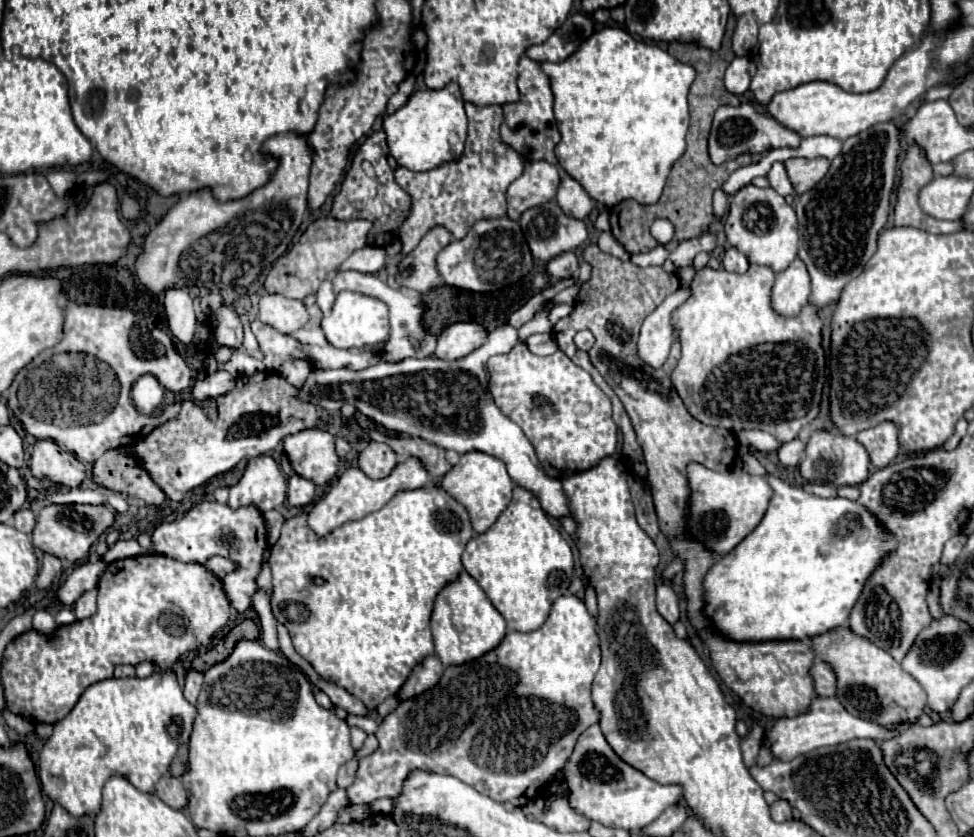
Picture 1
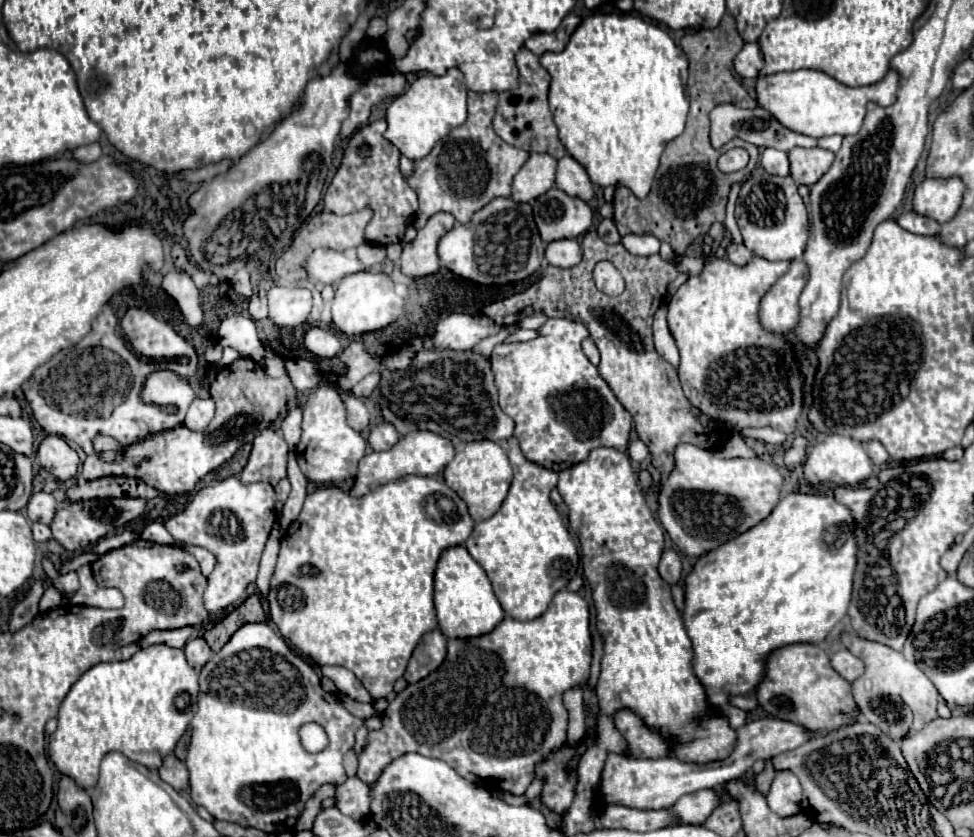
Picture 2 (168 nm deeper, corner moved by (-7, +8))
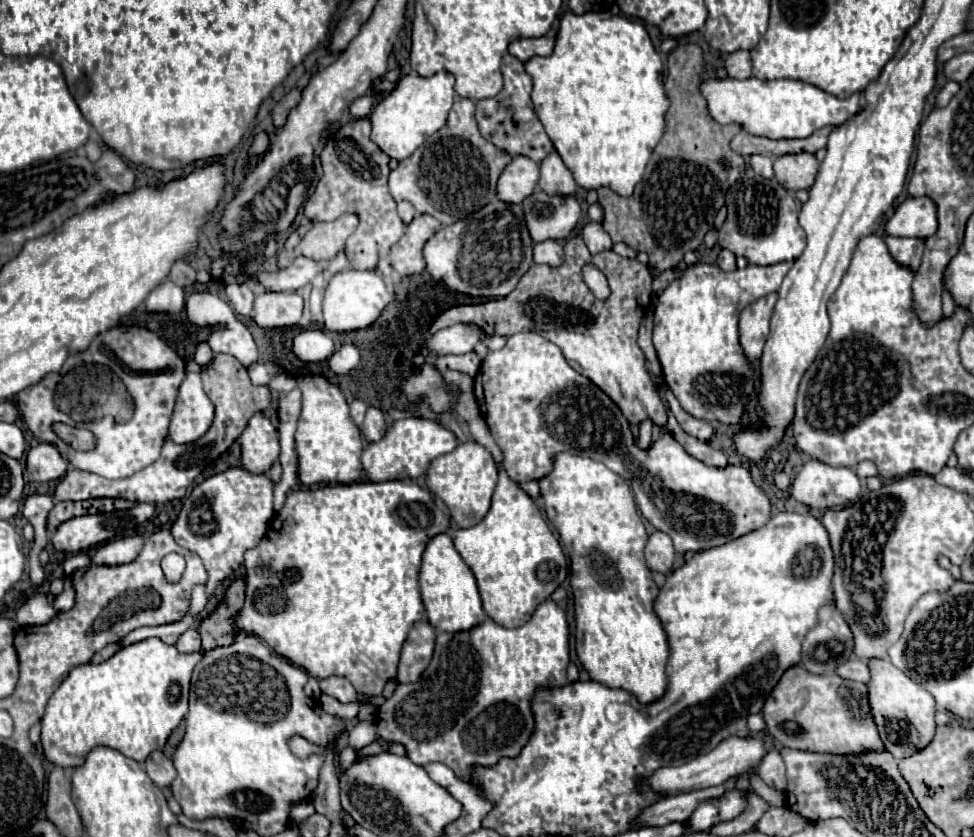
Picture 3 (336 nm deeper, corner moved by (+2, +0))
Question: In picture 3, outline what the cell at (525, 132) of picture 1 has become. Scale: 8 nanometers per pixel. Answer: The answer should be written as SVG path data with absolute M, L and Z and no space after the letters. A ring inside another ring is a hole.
M504 54L502 58L502 76L504 76L504 88L500 90L500 94L476 102L478 130L488 142L502 148L510 156L526 156L534 162L542 162L552 152L554 146L532 108L532 100L530 100L532 78L526 74L524 64L510 54Z

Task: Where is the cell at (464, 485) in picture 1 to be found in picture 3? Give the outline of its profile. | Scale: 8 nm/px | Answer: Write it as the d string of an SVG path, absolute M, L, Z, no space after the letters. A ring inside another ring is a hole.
M478 442L458 444L452 452L434 458L426 472L428 490L448 506L450 518L452 522L456 522L458 528L470 528L486 516L496 488L496 480L498 480L496 462L492 454Z

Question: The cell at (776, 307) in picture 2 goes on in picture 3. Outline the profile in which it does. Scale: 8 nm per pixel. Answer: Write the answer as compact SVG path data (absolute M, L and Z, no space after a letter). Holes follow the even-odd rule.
M768 294L740 312L738 332L740 332L740 346L748 360L758 360L768 338L770 316L774 312L776 294Z

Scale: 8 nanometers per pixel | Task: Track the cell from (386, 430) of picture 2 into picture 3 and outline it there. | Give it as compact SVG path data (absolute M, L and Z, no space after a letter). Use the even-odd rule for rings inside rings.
M374 406L368 408L366 418L360 424L360 432L366 436L368 442L378 442L384 436L386 422L384 422L384 414L380 408L374 408Z

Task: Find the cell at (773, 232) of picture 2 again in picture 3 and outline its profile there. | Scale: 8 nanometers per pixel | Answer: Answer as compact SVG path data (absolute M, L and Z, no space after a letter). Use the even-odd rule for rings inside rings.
M750 176L740 180L730 198L726 200L728 218L720 228L720 246L744 256L750 264L770 266L778 262L796 260L806 246L806 234L798 224L798 204L794 196L780 186L774 178L766 180L762 176Z

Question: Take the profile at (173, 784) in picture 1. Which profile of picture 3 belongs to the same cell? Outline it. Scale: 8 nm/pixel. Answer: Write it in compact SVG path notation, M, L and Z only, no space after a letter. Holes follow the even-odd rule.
M154 750L146 758L144 768L146 768L146 774L152 778L152 782L156 782L156 786L160 786L160 788L170 786L172 780L176 778L176 768L162 750Z

